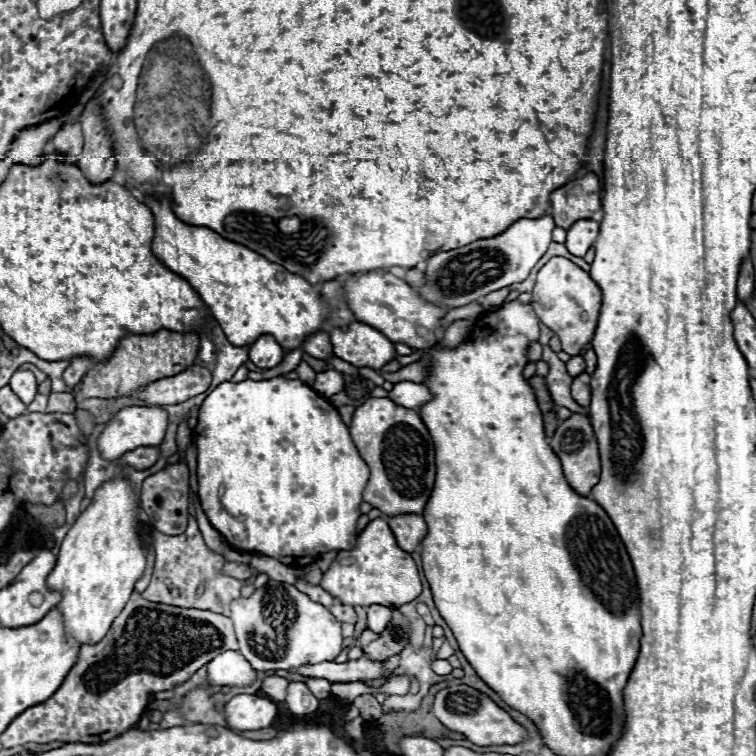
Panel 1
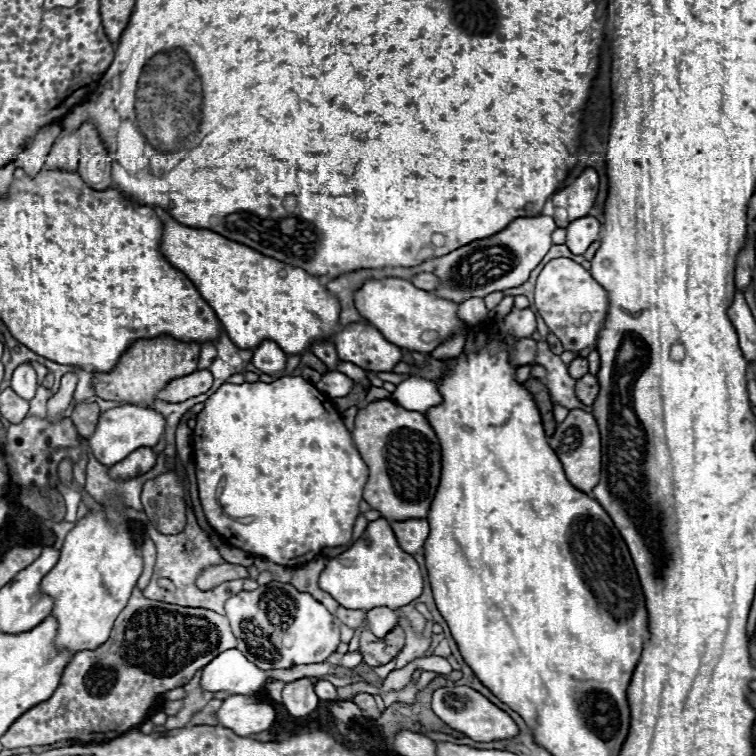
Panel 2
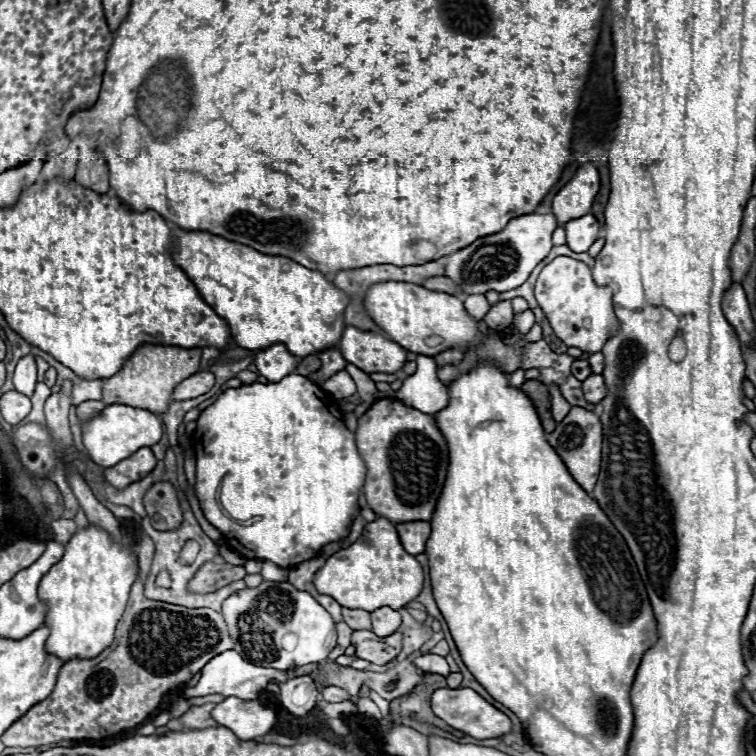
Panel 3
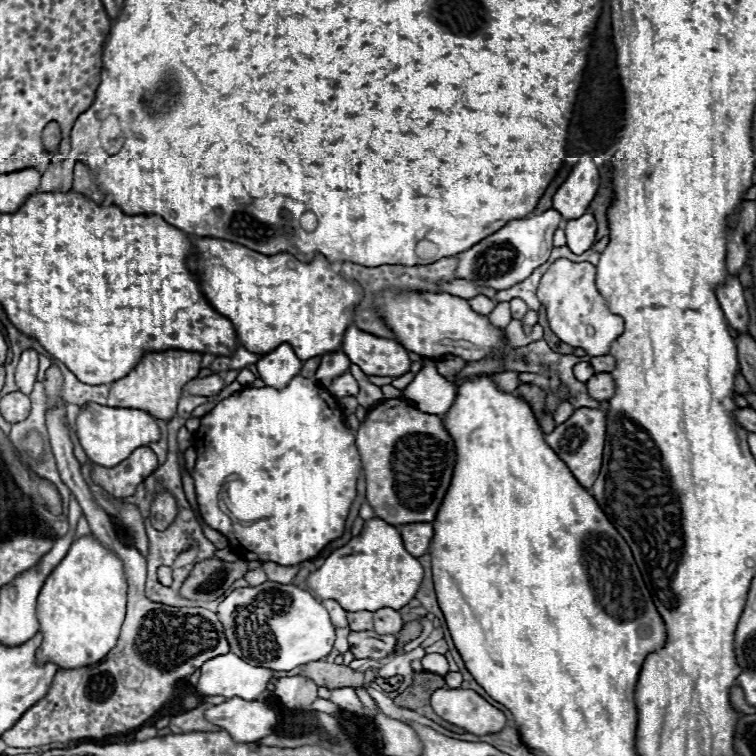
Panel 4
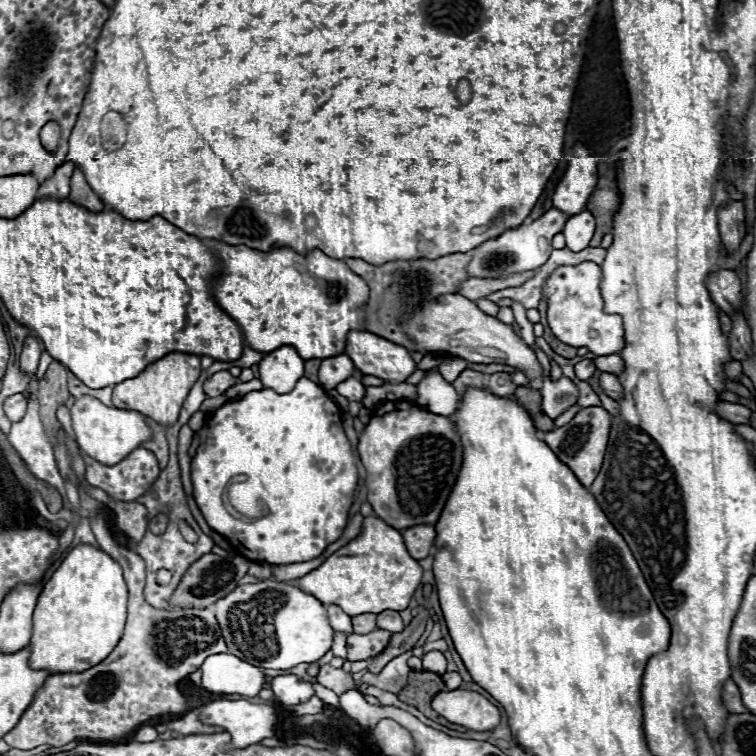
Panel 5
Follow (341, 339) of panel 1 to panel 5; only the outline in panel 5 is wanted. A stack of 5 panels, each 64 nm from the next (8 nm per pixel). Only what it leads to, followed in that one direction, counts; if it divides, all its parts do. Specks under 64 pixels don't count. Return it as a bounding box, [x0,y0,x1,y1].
[346,330,416,382]

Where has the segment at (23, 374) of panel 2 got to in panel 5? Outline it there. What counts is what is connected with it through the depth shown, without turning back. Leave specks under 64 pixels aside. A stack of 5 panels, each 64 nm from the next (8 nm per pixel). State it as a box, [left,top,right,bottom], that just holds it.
[20,336,42,378]

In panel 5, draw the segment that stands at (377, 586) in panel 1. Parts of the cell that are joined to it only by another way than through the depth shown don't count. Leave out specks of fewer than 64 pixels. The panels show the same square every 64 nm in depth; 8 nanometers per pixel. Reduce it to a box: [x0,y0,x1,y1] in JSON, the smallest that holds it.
[298,516,422,616]

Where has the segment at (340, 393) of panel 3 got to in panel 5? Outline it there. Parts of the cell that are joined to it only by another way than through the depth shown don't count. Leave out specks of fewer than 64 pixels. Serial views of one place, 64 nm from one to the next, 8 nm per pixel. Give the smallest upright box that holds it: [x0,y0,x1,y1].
[336,376,364,402]

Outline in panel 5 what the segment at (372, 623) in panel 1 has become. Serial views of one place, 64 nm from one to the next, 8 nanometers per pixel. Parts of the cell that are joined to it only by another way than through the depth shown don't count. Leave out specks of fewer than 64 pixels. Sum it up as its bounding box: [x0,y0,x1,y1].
[376,610,404,634]

